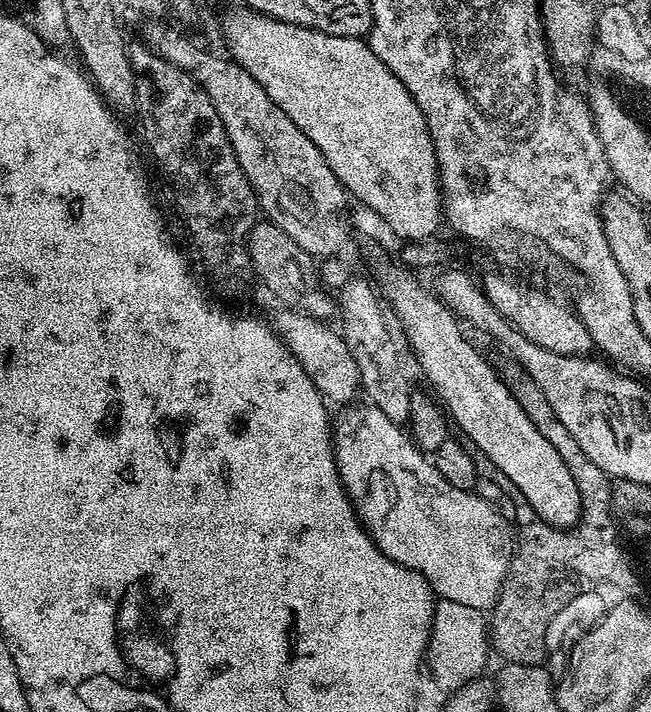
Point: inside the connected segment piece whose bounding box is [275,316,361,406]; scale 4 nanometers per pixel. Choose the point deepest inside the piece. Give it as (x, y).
(324, 356)

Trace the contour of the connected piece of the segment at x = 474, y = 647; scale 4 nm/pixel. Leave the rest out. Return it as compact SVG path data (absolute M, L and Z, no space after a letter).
M436 600L436 609L432 619L432 633L428 639L426 653L426 668L430 670L433 682L444 694L456 692L462 686L470 683L483 675L482 670L486 666L486 660L490 655L490 620L481 609L474 606L462 606L462 602L450 602L449 600Z

